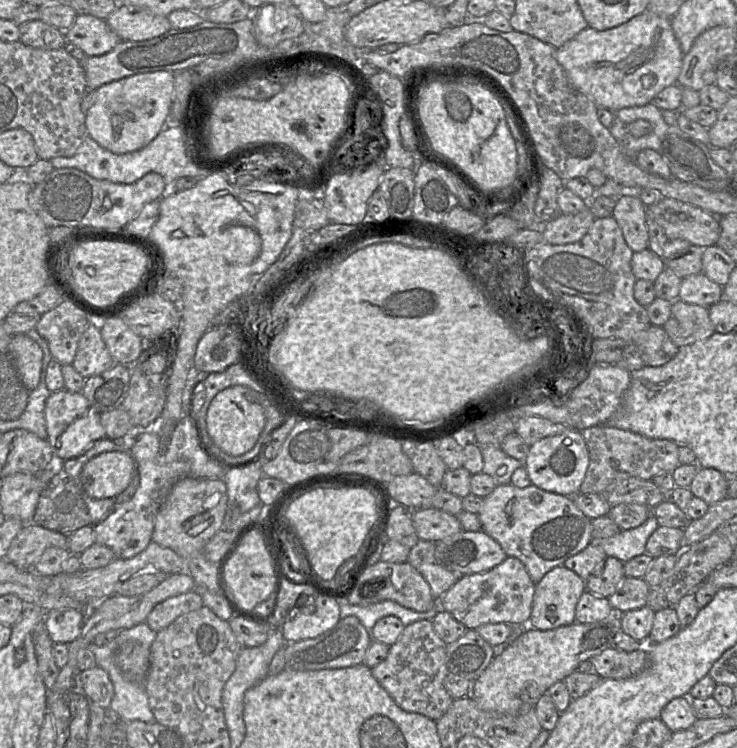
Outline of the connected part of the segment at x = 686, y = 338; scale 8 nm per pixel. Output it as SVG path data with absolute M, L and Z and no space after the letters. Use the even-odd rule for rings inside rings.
M679 298L673 301L670 317L662 327L678 347L706 339L715 332L709 307L690 304Z

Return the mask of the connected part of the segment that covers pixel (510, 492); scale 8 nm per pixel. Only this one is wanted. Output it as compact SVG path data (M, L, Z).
M510 483L497 485L491 494L483 498L477 515L482 531L496 540L507 556L518 558L535 584L552 568L561 566L566 559L579 553L593 541L591 519L575 505L572 497L548 492L533 484L525 488L518 488Z

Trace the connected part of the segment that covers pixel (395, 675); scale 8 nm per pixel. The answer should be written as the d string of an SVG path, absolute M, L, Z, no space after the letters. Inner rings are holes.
M431 620L415 621L404 627L387 657L372 667L371 673L401 709L436 721L453 702L444 686L449 673L446 649L447 644L437 635Z

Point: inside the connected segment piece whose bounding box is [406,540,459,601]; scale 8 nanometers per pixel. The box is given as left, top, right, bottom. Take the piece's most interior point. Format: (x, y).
(421, 556)

